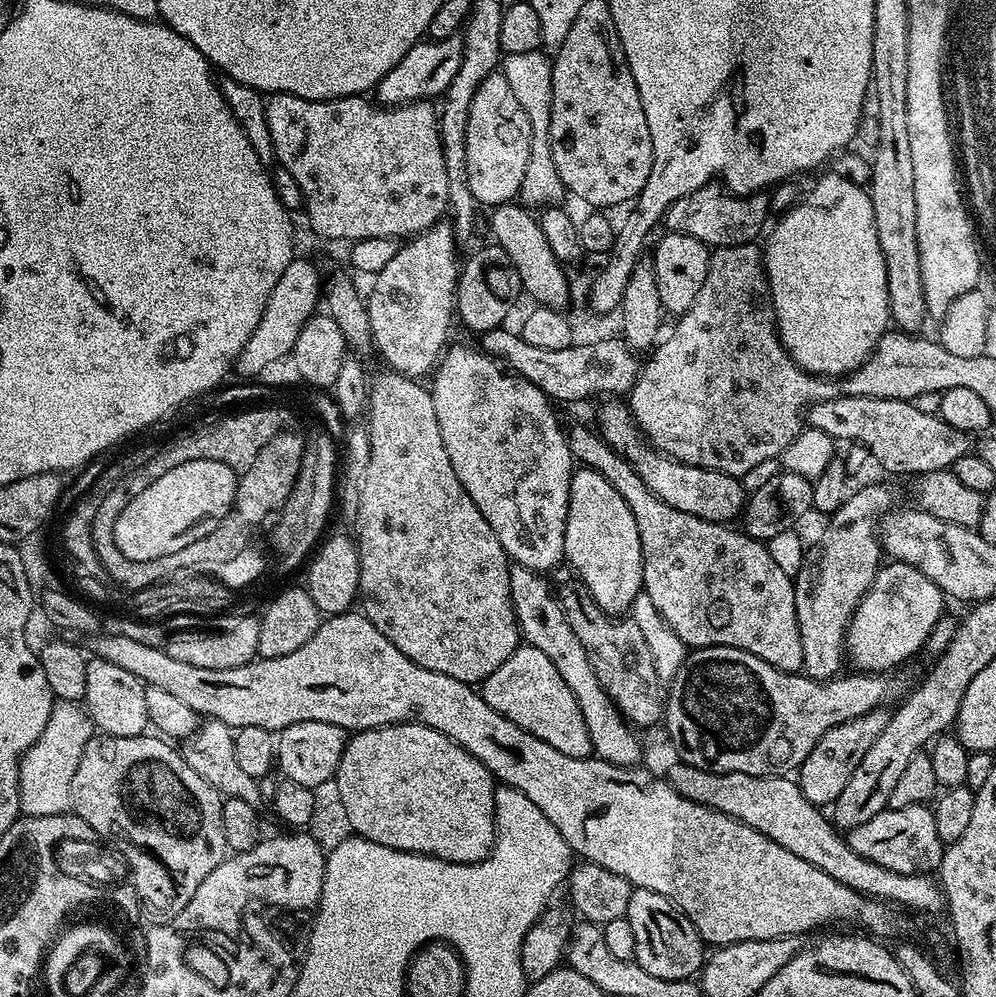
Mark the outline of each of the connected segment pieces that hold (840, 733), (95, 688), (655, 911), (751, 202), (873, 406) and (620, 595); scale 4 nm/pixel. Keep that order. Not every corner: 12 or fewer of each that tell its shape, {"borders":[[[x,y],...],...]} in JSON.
{"borders":[[[889,713],[842,722],[798,769],[811,804],[835,805]],[[99,658],[82,704],[103,735],[149,731],[146,685]],[[637,888],[627,918],[646,974],[687,980],[706,959],[670,898]],[[700,189],[678,198],[663,227],[712,250],[753,243],[769,197]],[[839,395],[806,424],[918,478],[969,455],[969,433],[911,400]],[[572,474],[563,559],[607,616],[644,586],[630,506]]]}

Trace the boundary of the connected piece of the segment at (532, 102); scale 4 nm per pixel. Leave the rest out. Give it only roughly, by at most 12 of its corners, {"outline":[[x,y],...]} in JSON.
{"outline":[[509,52],[502,73],[530,120],[532,145],[518,200],[566,196],[550,154],[552,60]]}

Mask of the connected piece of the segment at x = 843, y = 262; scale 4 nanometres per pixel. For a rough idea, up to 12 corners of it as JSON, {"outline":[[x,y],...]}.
{"outline":[[824,176],[771,225],[776,332],[813,376],[889,331],[869,189]]}

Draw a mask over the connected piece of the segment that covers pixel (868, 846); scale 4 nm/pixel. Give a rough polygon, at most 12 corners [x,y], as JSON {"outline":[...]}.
{"outline":[[928,804],[891,806],[846,836],[894,874],[928,876],[945,843]]}

